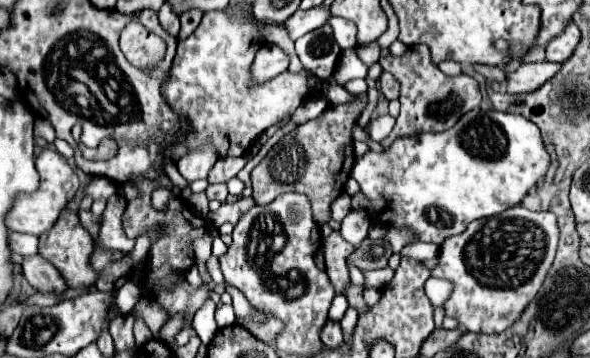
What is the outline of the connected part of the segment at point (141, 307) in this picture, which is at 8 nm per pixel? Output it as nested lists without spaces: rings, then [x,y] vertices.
[[[147,298],[139,300],[135,305],[132,314],[141,317],[153,333],[157,333],[159,327],[163,327],[163,323],[167,321],[167,313],[165,313],[160,306],[155,306],[155,301]]]

